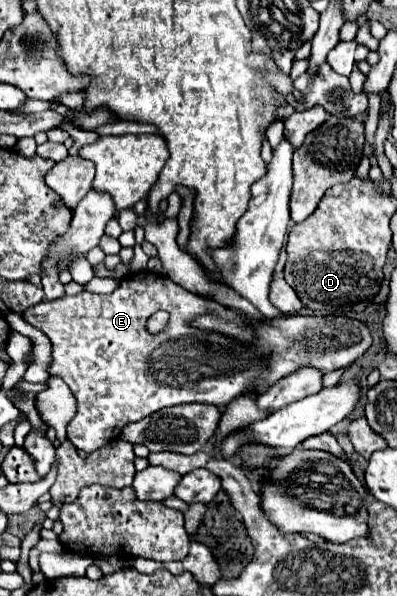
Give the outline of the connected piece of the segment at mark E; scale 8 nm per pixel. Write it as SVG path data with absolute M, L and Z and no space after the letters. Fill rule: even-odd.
M149 270L137 272L135 276L125 276L119 286L111 294L91 294L81 292L75 296L61 296L57 300L43 300L33 308L23 312L23 320L33 328L41 330L51 340L51 364L49 374L59 376L71 388L77 400L77 412L73 420L67 424L67 438L85 452L95 452L113 438L121 434L121 430L137 422L161 408L205 402L215 406L225 406L233 398L245 392L265 392L271 382L277 382L285 374L301 366L313 366L317 370L331 372L337 368L347 368L357 358L369 350L373 338L369 326L355 318L347 316L285 316L277 318L277 322L265 320L257 328L255 344L241 344L239 340L229 340L229 336L219 336L213 332L203 332L189 326L197 314L213 312L219 318L235 318L237 312L231 308L223 308L223 304L211 302L199 294L193 294L179 284L171 282L167 276L153 274ZM165 310L169 312L169 322L165 330L157 334L149 334L147 320L153 312Z

